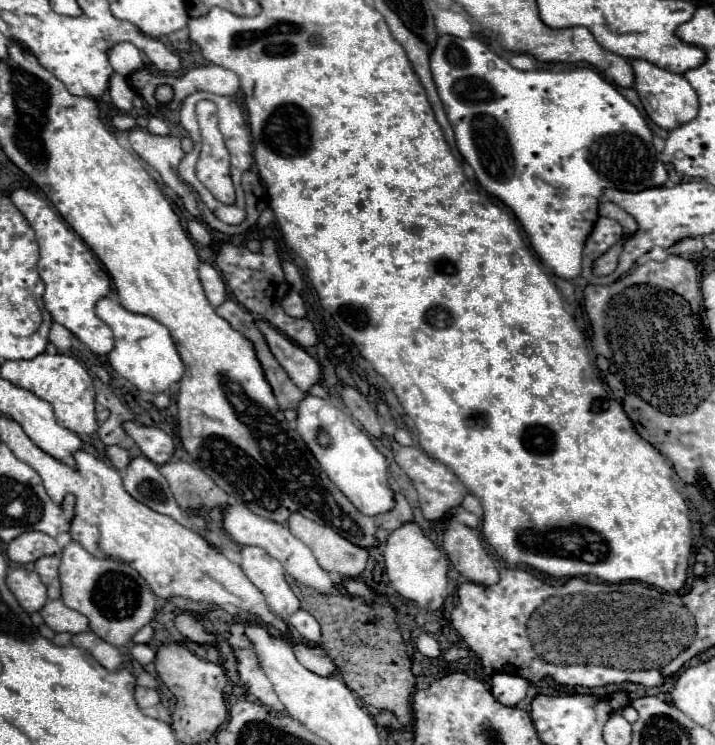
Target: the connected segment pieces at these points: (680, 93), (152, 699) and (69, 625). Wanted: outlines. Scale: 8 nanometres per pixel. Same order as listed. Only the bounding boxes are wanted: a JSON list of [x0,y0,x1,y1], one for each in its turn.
[[631,59,699,131],[135,687,159,709],[39,599,89,635]]

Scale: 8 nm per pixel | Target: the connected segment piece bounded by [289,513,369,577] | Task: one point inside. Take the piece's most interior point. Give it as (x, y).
(336, 555)

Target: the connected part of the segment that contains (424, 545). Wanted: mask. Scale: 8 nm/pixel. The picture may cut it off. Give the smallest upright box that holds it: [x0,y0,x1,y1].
[383,523,447,611]

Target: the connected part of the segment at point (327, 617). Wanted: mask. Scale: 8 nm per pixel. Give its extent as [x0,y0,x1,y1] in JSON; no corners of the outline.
[291,581,415,725]

